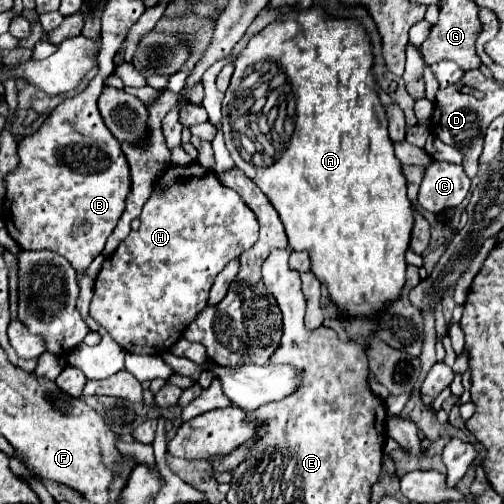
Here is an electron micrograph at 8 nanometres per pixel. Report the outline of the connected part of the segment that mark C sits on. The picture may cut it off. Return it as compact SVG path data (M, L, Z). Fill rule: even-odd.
M434 161L428 165L422 179L418 203L432 213L442 213L446 209L458 207L464 201L468 187L470 179L466 177L462 165Z

